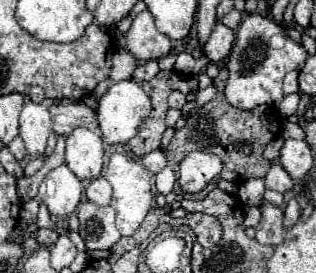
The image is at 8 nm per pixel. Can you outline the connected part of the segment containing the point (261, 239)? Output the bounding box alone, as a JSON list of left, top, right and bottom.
[256,201,284,245]

